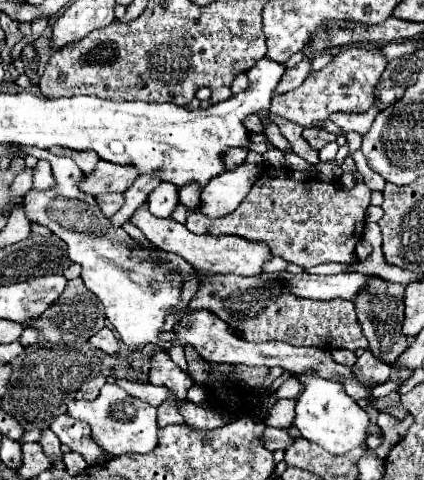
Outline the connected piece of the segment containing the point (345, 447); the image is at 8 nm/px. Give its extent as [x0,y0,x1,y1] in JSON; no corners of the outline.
[292,371,370,455]

